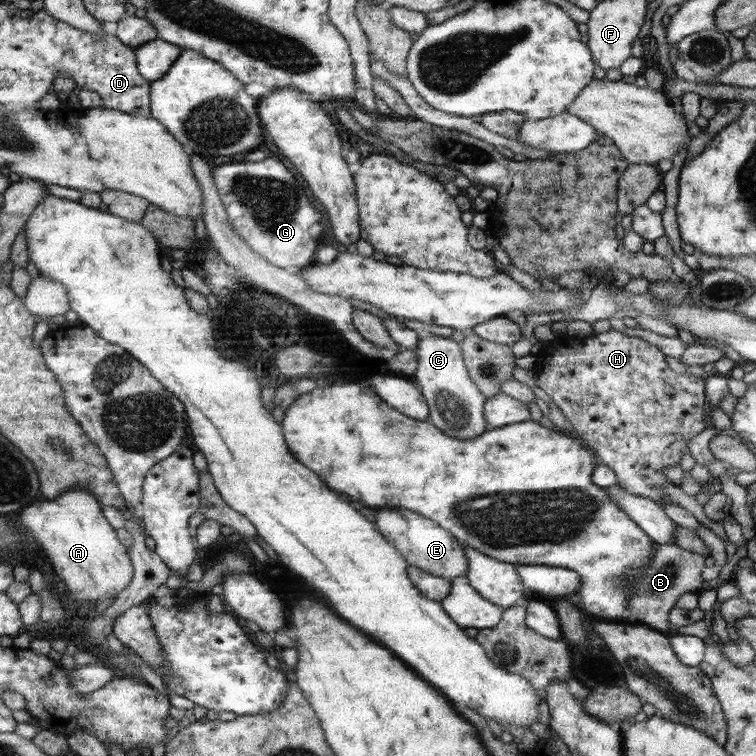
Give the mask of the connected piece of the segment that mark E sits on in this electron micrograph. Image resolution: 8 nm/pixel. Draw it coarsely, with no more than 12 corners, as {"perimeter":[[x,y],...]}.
{"perimeter":[[404,508],[376,514],[378,530],[410,566],[466,577],[465,545]]}

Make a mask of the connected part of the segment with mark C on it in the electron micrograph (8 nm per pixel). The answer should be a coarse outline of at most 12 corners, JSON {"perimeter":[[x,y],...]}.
{"perimeter":[[420,329],[417,369],[429,421],[472,440],[488,398],[461,343]]}

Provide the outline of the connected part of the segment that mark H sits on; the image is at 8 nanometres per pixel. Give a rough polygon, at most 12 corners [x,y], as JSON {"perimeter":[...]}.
{"perimeter":[[614,329],[557,336],[537,386],[628,494],[706,426],[704,380]]}

